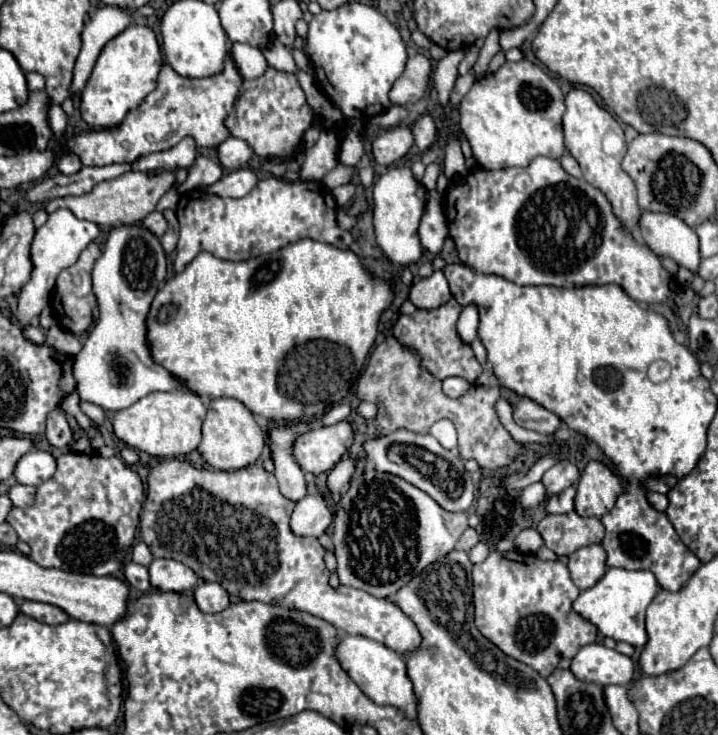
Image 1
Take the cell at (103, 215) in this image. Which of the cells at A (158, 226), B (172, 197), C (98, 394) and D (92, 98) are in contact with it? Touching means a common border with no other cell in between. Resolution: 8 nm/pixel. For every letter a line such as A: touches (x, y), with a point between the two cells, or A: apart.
A: touches (148, 214)
B: touches (162, 196)
C: touches (125, 224)
D: apart

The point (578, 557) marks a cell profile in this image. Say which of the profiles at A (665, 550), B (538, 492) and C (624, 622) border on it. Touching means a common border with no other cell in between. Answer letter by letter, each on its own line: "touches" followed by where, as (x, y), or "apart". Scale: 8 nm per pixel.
A: touches (605, 554)
B: apart
C: touches (597, 581)

